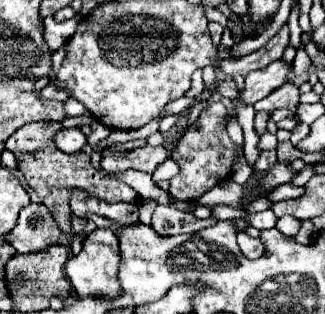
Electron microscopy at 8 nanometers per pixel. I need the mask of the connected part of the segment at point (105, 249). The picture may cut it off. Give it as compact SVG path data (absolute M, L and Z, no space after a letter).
M97 227L83 243L83 249L65 265L65 273L79 297L117 297L119 293L119 239L111 229Z

